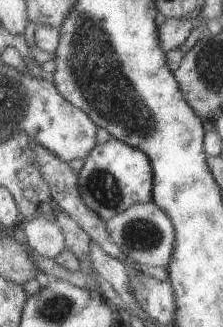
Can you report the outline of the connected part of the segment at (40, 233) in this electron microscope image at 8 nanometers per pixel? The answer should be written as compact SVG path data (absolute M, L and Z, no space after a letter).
M36 218L25 222L23 237L40 255L55 258L67 249L67 237L58 219Z

